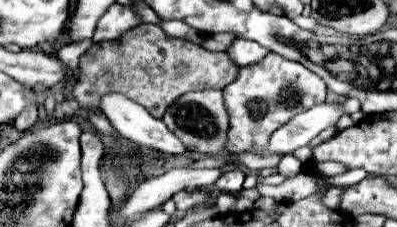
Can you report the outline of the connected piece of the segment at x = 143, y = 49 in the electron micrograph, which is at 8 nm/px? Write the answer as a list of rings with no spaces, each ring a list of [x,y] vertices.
[[[139,25],[125,35],[121,35],[115,41],[105,41],[105,43],[95,43],[79,63],[79,77],[73,85],[73,97],[79,99],[81,107],[99,111],[99,101],[107,93],[121,93],[127,99],[133,99],[141,103],[153,117],[161,119],[167,111],[167,107],[177,101],[181,95],[189,91],[201,91],[201,89],[223,89],[229,83],[237,79],[239,65],[231,61],[227,53],[211,53],[201,45],[195,45],[185,39],[171,39],[163,33],[159,25]]]

